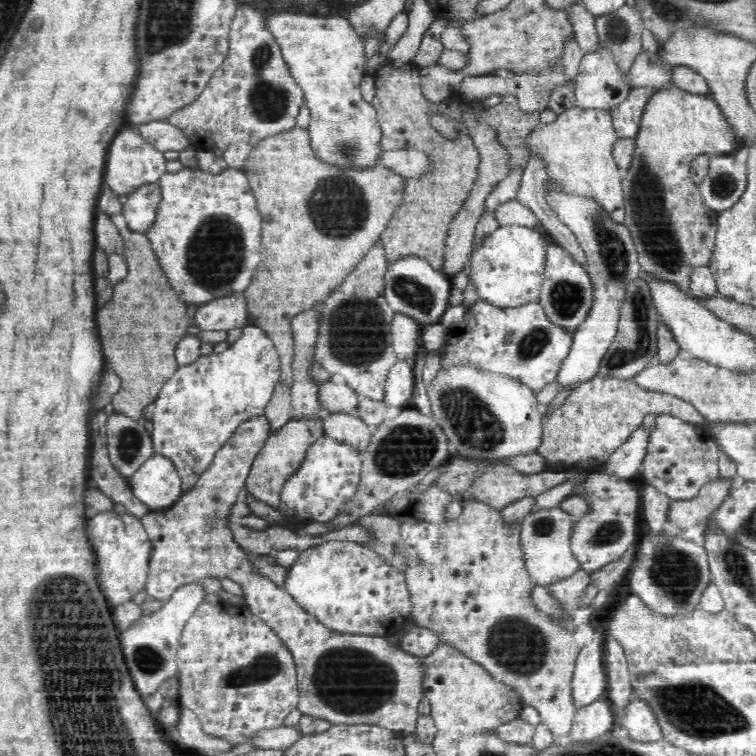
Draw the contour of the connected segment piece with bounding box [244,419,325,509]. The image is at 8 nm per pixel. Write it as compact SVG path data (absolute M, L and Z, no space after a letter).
M316 419L291 420L276 432L272 432L251 466L244 488L247 494L268 504L271 508L280 508L280 493L284 483L300 468L314 442L325 436L322 423Z

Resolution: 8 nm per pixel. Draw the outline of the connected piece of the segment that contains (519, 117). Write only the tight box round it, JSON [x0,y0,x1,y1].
[484,95,542,170]

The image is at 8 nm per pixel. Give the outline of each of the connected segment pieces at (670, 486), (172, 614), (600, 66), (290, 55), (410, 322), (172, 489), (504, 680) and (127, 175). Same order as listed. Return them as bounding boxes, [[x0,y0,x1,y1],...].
[[640,415,720,500],[120,582,205,694],[575,44,632,111],[269,12,382,168],[391,313,422,360],[127,453,184,511],[404,500,581,735],[102,126,167,196]]

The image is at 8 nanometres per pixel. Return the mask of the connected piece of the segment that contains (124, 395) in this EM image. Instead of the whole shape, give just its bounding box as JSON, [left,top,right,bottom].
[96,213,193,421]

